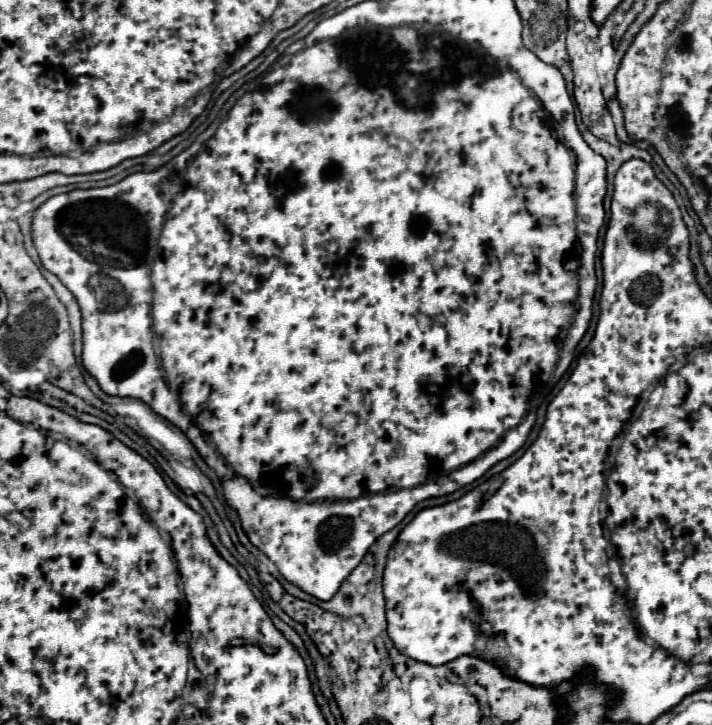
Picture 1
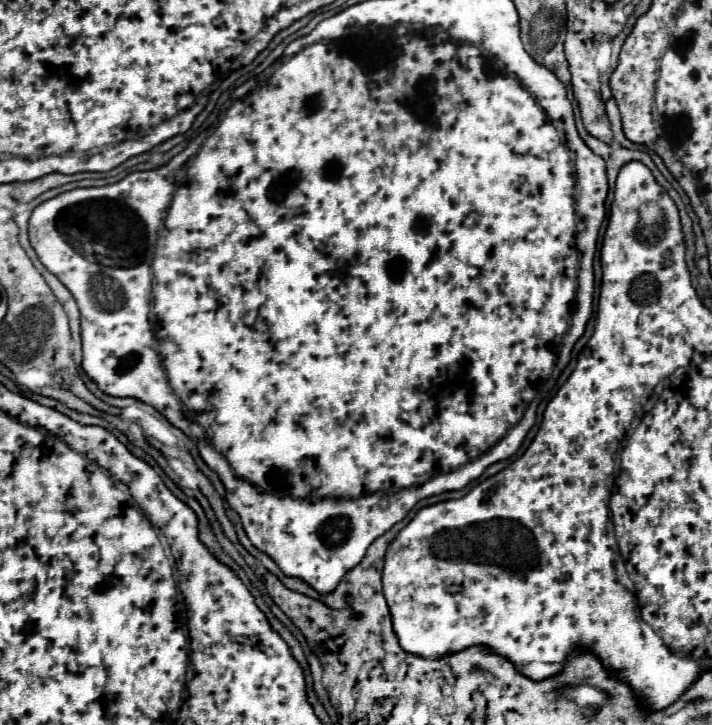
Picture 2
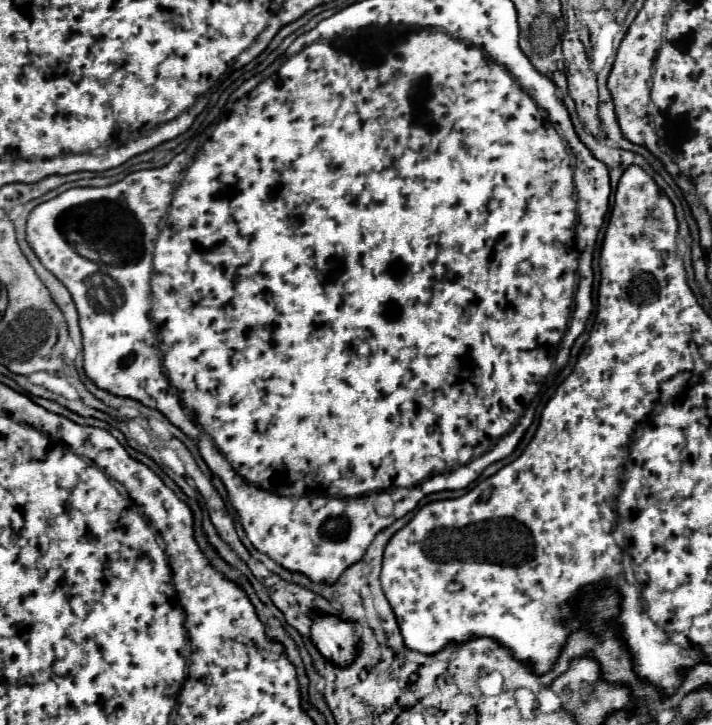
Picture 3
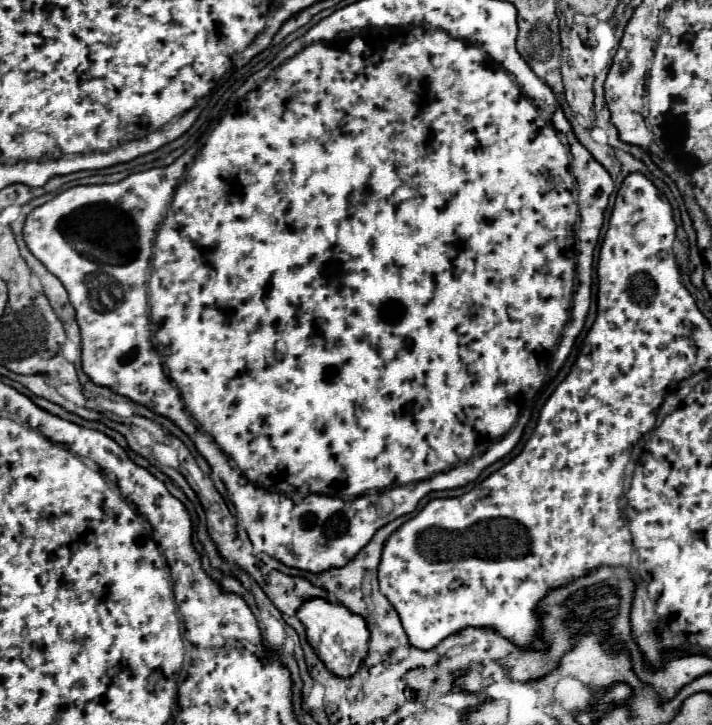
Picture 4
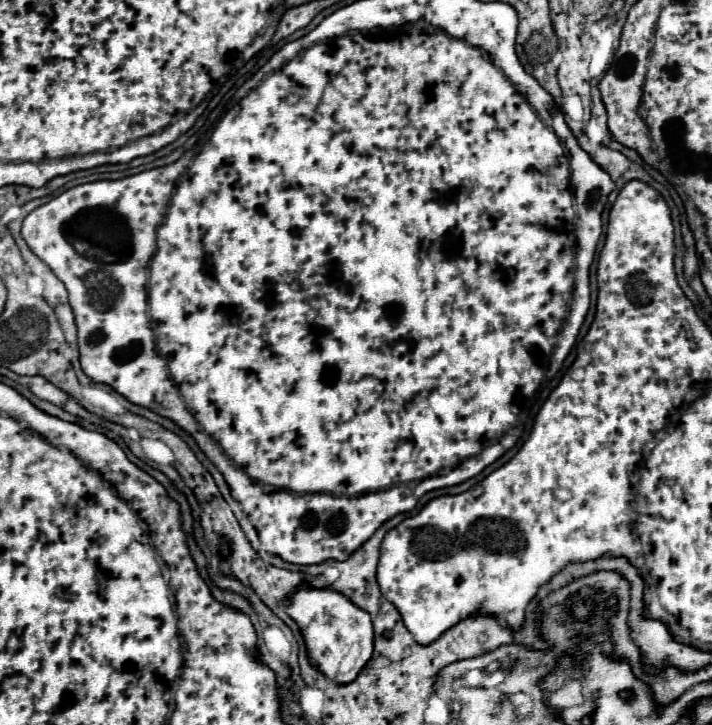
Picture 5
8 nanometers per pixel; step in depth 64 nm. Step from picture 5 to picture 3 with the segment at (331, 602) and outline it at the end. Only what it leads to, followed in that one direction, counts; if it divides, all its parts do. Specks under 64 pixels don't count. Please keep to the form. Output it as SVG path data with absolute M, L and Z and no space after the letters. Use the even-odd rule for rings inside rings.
M318 616L310 634L320 654L338 666L350 664L358 654L356 624L346 622L340 616Z

